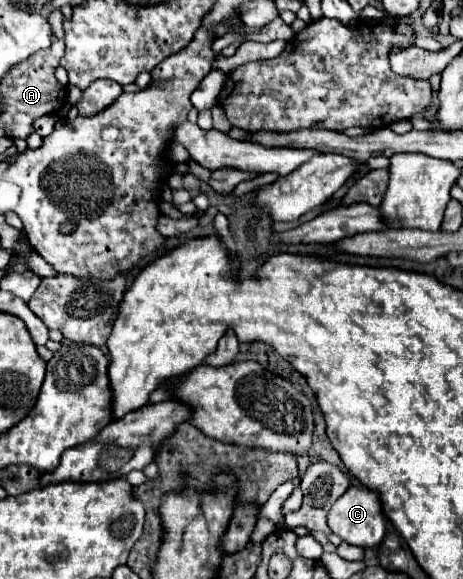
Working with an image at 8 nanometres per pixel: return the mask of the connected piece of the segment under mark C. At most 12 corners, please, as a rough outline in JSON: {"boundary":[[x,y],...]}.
{"boundary":[[348,487],[328,513],[328,527],[356,547],[386,535],[378,495]]}

